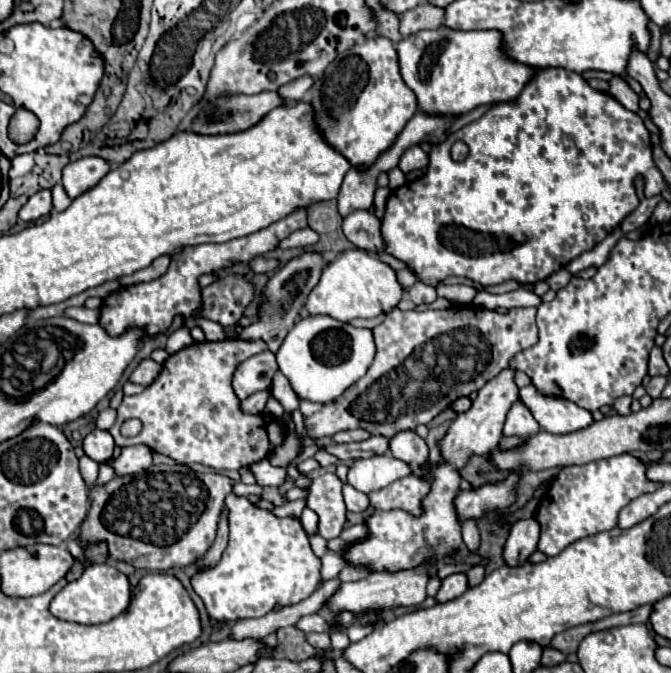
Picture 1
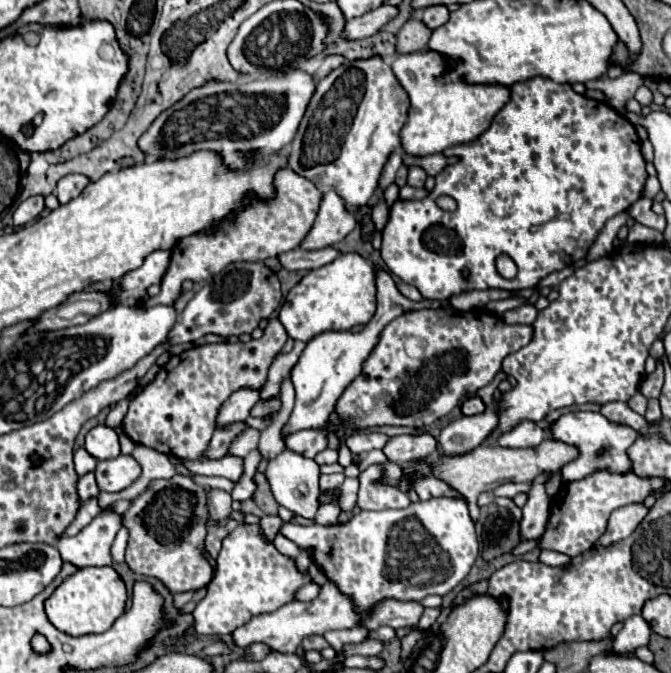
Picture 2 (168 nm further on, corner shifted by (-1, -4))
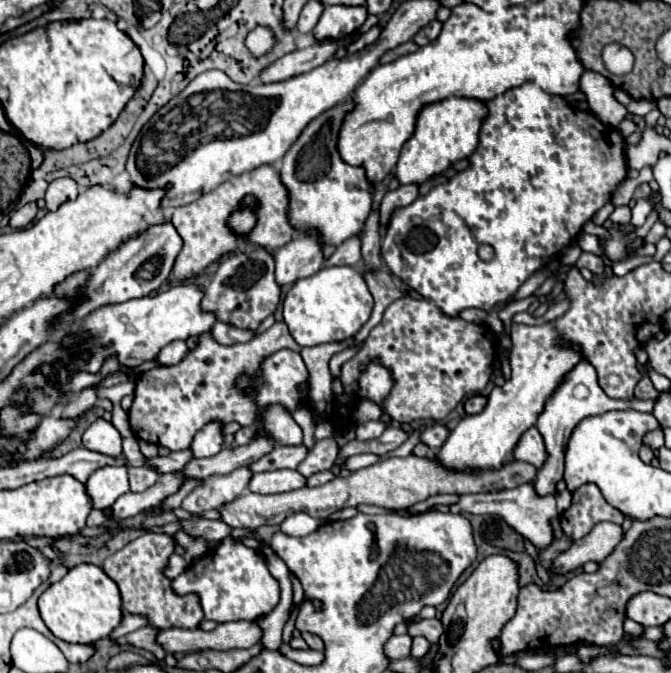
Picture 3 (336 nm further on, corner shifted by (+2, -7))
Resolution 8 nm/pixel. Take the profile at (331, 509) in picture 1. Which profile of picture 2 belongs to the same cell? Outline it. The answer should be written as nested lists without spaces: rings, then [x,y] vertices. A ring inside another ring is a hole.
[[[320,474],[320,490],[334,490],[340,488],[344,482],[344,474]]]

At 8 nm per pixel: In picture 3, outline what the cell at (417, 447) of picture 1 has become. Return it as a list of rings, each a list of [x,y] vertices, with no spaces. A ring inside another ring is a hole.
[[[531,483],[519,485],[515,489],[505,489],[505,491],[493,491],[493,493],[477,493],[477,495],[461,495],[457,503],[449,505],[449,511],[453,513],[475,513],[475,515],[499,515],[503,517],[517,533],[527,537],[537,549],[543,549],[551,543],[553,533],[549,519],[557,515],[557,505],[555,497],[539,497],[533,489]]]

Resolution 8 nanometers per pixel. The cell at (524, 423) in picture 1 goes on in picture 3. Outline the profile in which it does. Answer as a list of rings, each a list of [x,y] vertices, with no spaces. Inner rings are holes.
[[[529,427],[519,443],[515,445],[515,449],[511,451],[511,455],[519,461],[525,461],[525,463],[531,463],[539,469],[539,465],[543,465],[545,461],[545,447],[543,447],[543,437],[541,433],[535,429],[535,427]]]

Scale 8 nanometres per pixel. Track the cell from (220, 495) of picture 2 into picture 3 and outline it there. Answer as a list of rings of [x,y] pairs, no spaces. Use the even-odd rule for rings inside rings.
[[[249,467],[235,469],[231,475],[211,475],[197,489],[193,489],[185,499],[183,507],[191,513],[205,513],[209,509],[219,509],[225,503],[231,503],[235,497],[247,489],[253,471]]]

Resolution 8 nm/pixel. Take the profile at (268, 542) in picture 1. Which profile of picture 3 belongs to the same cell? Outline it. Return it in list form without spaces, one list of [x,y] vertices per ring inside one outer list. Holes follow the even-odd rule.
[[[233,537],[219,541],[219,545],[209,549],[203,559],[191,563],[179,577],[173,579],[173,589],[175,593],[197,593],[205,611],[205,619],[215,623],[239,619],[257,621],[273,611],[273,607],[279,603],[281,591],[279,581],[267,569],[265,557]]]

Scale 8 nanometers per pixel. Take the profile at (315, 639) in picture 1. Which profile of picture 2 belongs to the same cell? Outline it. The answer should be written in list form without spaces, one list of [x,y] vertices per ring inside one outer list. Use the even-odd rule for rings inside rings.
[[[312,634],[310,638],[304,638],[304,640],[302,640],[302,646],[304,646],[304,650],[322,650],[322,648],[328,646],[328,642],[326,642],[322,636]]]

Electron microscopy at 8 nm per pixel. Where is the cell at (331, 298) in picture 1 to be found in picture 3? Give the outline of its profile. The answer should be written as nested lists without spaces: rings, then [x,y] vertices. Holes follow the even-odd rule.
[[[323,267],[315,275],[293,283],[283,301],[283,319],[289,327],[289,333],[301,347],[343,341],[353,337],[369,321],[373,309],[371,301],[373,297],[367,289],[367,283],[355,267]]]

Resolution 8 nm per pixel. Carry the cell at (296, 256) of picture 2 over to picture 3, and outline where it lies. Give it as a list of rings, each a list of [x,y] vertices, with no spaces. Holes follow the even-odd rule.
[[[351,237],[345,243],[341,243],[329,259],[325,259],[325,267],[357,265],[359,261],[361,261],[361,241],[357,237]]]

